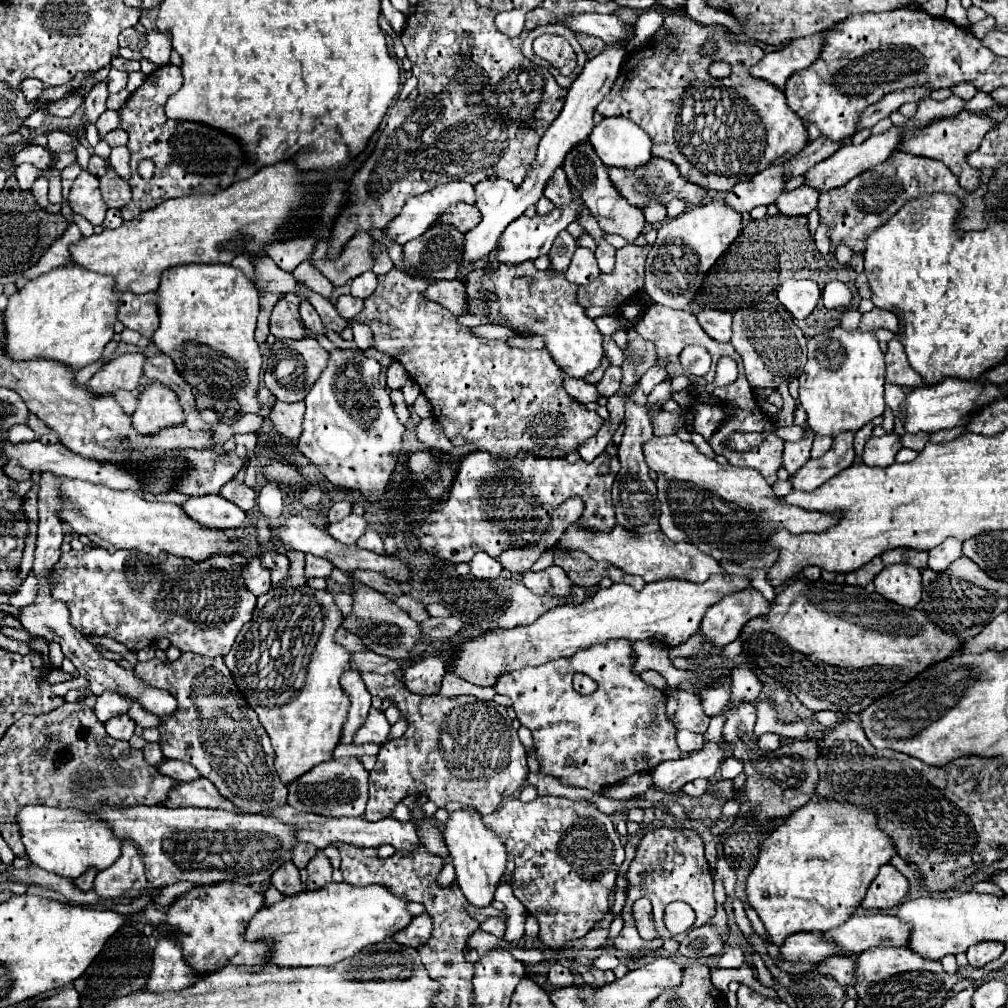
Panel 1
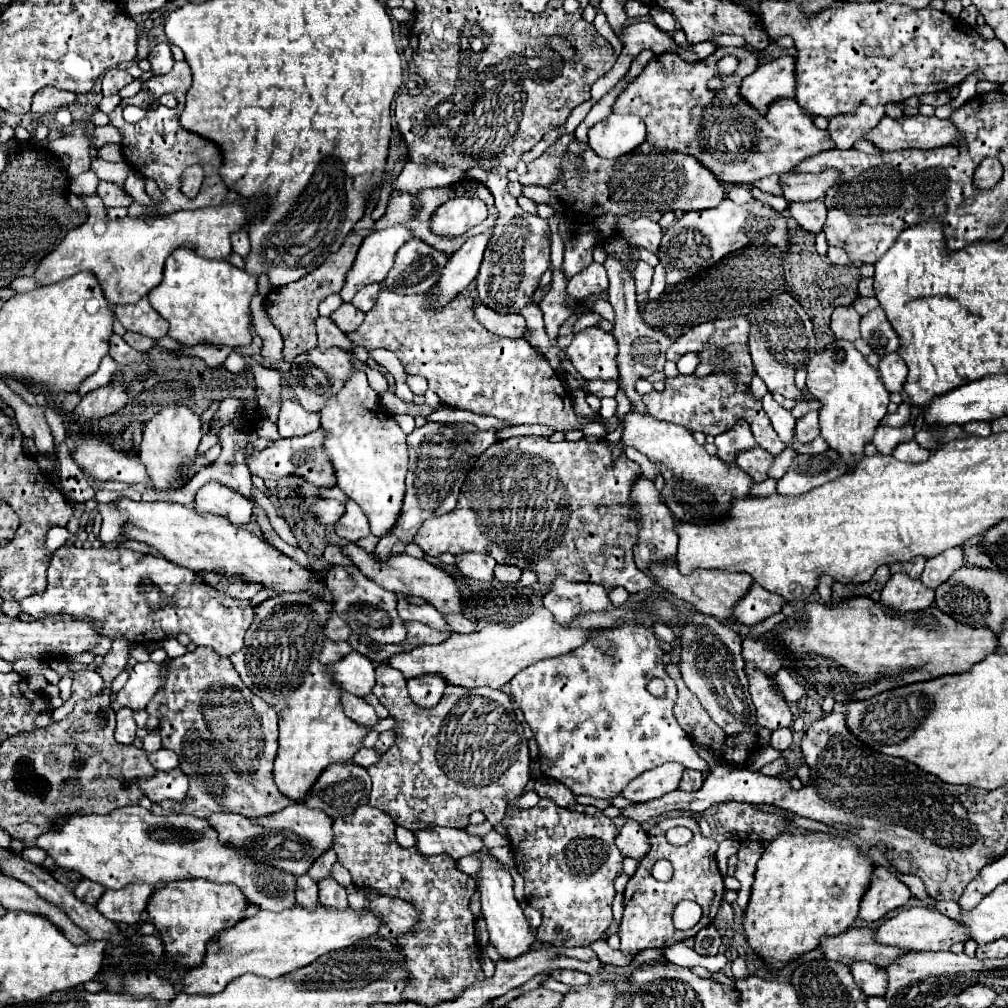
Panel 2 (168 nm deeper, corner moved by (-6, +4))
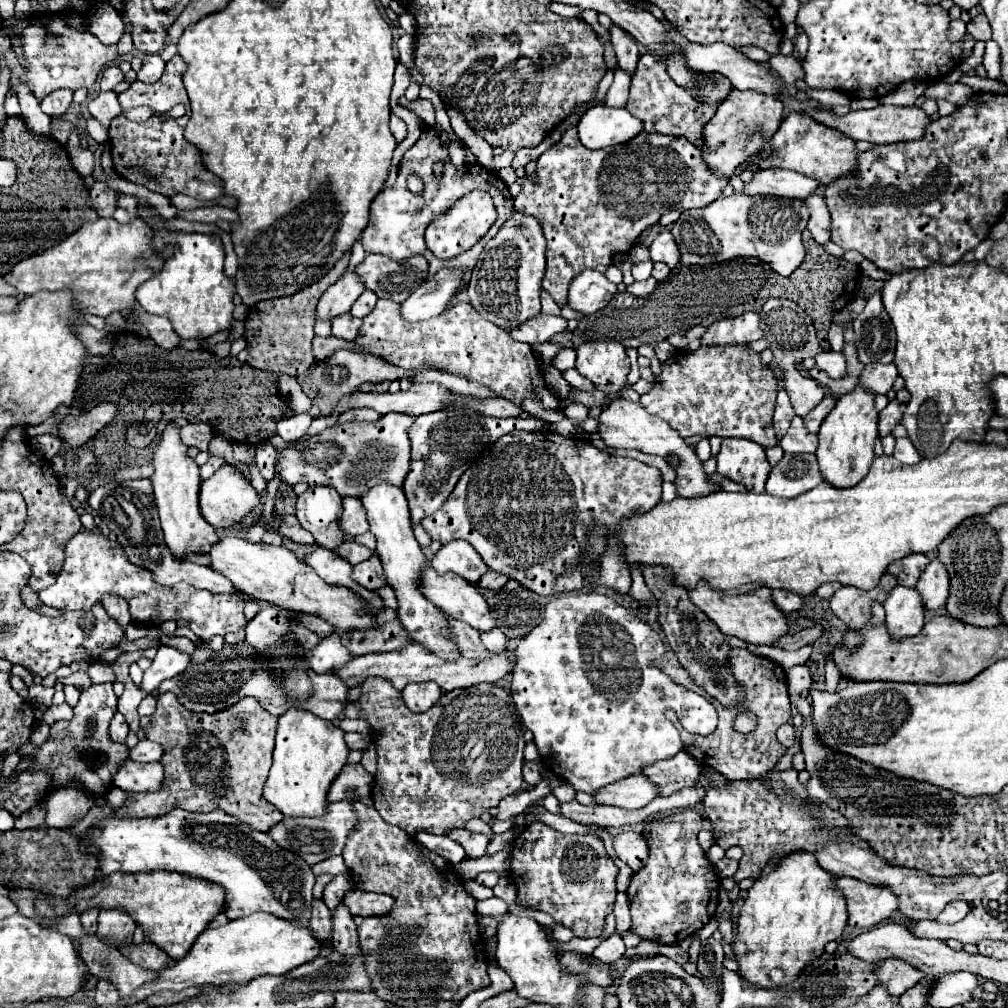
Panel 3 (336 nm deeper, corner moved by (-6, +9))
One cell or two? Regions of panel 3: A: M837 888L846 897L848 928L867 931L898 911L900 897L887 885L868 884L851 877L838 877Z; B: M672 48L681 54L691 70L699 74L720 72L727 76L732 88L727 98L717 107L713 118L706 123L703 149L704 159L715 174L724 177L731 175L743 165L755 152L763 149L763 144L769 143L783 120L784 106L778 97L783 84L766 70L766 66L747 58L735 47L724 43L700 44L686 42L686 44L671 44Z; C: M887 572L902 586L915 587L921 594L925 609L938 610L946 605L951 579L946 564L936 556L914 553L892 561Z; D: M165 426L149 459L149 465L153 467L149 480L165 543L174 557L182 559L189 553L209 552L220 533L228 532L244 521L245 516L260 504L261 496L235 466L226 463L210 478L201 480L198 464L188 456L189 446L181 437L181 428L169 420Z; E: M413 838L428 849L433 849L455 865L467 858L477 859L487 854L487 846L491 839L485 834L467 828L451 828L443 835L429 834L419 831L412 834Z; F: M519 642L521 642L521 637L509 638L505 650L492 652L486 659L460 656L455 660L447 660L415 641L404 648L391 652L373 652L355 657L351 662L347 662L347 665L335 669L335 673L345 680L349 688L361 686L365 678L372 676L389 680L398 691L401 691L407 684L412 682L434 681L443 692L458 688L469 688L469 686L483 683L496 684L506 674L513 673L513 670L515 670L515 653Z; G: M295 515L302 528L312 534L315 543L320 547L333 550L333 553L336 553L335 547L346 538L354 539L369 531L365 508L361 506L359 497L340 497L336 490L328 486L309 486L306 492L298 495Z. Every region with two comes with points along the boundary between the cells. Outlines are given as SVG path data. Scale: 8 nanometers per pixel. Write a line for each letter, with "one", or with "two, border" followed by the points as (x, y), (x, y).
A: one
B: two, border (734, 88), (764, 90), (777, 95)
C: two, border (932, 556), (919, 575), (915, 586)
D: two, border (201, 480), (198, 486), (199, 512), (220, 532)
E: two, border (443, 835), (461, 845), (466, 856)
F: one
G: two, border (343, 497), (338, 525), (346, 537)

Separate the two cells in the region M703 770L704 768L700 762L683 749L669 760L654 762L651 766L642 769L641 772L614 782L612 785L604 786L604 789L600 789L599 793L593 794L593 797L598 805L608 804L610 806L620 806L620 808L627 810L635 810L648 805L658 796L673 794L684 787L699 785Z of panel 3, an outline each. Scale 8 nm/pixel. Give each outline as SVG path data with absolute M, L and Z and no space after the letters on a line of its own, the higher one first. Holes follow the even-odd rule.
M683 749L669 760L654 762L651 766L645 767L641 773L648 775L652 782L659 783L660 796L664 796L684 787L699 785L703 770L700 762Z
M637 772L623 778L618 782L614 782L612 785L604 786L604 789L600 789L599 793L593 794L595 801L598 805L610 805L610 806L620 806L620 808L625 808L627 810L635 810L642 808L652 802L654 798L660 796L660 786L659 783L652 782L648 775Z

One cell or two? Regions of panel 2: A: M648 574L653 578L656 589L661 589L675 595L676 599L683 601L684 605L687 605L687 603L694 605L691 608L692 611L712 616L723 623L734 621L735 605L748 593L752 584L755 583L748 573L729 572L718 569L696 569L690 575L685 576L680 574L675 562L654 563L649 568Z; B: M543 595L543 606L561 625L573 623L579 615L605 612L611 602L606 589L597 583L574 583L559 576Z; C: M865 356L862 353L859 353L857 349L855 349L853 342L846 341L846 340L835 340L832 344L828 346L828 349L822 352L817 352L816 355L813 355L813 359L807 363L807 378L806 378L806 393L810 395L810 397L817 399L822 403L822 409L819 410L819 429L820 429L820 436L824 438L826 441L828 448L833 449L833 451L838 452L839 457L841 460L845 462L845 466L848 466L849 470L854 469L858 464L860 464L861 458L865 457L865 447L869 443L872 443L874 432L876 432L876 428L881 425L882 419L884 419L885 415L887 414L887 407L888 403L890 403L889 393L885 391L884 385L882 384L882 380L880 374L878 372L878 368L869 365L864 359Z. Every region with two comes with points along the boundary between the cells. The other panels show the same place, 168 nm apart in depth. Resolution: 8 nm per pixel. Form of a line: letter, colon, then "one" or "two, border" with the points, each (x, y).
A: one
B: one
C: one

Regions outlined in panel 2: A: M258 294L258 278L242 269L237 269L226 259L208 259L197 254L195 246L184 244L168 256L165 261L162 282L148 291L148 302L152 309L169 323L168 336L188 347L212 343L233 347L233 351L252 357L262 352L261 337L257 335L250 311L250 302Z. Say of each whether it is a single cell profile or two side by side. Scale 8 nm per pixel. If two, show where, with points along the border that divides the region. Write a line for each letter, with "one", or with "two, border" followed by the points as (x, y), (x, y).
A: two, border (251, 320), (247, 326), (251, 340), (246, 345), (233, 347)

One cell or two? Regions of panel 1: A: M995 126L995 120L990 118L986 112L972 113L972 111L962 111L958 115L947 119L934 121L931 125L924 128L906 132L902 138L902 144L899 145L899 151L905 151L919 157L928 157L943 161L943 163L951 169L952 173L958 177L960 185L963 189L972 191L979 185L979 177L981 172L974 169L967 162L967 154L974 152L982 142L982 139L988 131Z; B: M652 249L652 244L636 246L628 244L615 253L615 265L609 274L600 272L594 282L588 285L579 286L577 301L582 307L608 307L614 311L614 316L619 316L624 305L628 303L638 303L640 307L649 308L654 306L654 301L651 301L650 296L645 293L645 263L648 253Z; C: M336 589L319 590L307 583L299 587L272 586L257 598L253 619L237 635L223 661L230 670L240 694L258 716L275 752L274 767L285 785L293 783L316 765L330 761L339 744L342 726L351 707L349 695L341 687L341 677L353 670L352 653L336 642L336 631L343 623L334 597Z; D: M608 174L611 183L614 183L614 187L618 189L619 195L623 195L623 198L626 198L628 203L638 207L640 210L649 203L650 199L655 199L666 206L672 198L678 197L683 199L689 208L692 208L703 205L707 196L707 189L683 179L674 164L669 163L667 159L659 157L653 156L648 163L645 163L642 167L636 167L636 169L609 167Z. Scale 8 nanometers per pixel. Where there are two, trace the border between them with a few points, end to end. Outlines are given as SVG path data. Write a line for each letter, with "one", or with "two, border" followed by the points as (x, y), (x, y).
A: one
B: one
C: one
D: one

